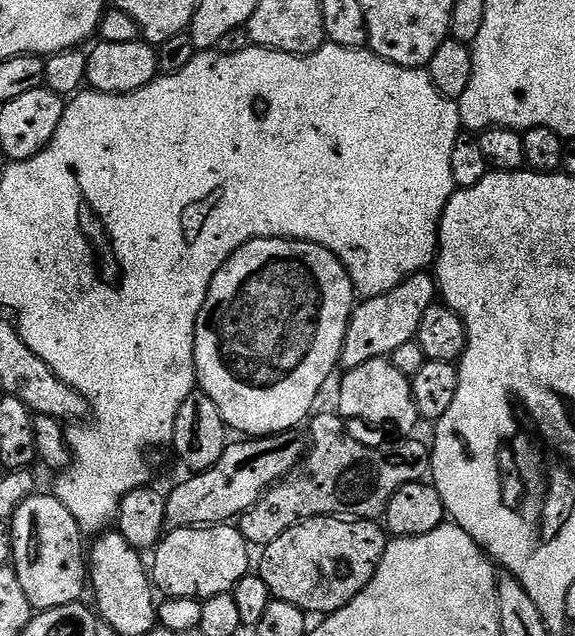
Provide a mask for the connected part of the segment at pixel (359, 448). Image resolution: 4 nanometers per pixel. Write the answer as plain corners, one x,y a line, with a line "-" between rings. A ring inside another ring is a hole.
316,413
310,419
311,442
305,457
286,478
276,482
253,508
249,508
238,519
237,525
245,536
248,544
255,548
268,546
277,536
281,536
289,528
293,528
306,518
321,518
324,516
346,516
351,520
375,520
386,515
387,505
393,495
405,484
422,482
431,472
431,451
428,443
399,442
396,446
387,446
383,454
358,442
351,434
346,434
348,423
338,413

